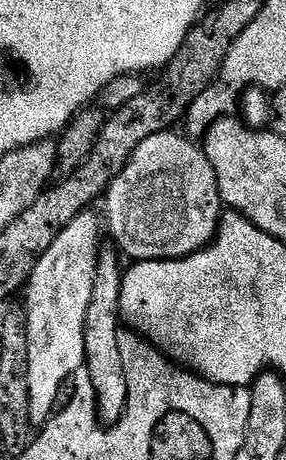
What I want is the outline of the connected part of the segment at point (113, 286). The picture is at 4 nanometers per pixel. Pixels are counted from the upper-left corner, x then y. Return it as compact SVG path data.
M101 247L94 274L94 294L90 294L90 310L86 310L84 327L84 368L89 382L94 386L96 415L104 426L120 421L128 401L128 383L122 370L122 353L118 350L118 334L122 331L120 295L125 273L125 269L120 268L119 259L121 257L115 247Z

